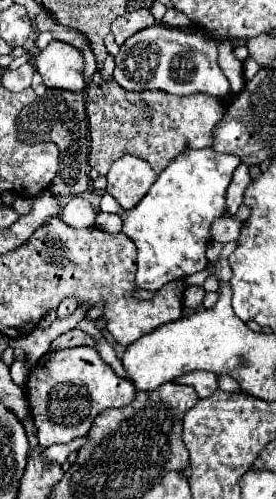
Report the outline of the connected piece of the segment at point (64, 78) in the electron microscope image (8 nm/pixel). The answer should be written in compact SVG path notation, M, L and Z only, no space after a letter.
M52 40L36 58L36 70L46 88L82 92L86 88L82 68L82 54L74 46L58 40Z

